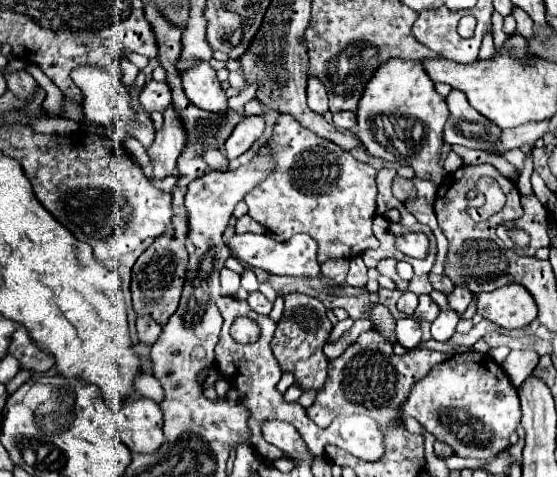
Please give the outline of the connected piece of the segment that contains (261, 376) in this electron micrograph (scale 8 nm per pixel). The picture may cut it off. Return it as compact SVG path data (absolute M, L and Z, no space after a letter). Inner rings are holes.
M219 297L217 299L217 307L223 315L223 329L221 329L221 339L215 347L215 355L217 355L217 367L221 369L223 377L235 385L235 389L239 391L239 399L241 403L251 411L251 417L249 417L249 429L251 429L251 447L259 453L261 459L265 461L275 461L279 459L279 449L275 445L269 445L263 435L261 435L261 427L263 423L267 421L287 421L291 423L299 435L303 437L303 441L307 443L307 449L313 453L313 455L323 455L323 449L327 445L325 441L325 429L317 427L305 413L305 409L299 405L299 403L285 403L283 401L283 395L277 393L275 385L277 381L281 379L281 369L279 369L279 363L275 361L273 353L271 353L271 339L273 339L273 333L275 333L275 323L267 317L267 315L259 315L255 311L251 311L251 307L247 305L247 301L239 301L239 299L233 299L233 297ZM237 317L247 317L251 321L255 321L261 329L261 337L255 341L255 343L237 343L231 333L229 333L229 327L231 323L237 319Z

